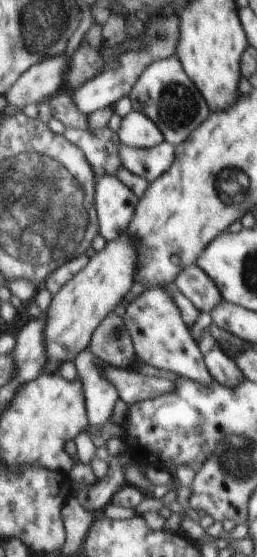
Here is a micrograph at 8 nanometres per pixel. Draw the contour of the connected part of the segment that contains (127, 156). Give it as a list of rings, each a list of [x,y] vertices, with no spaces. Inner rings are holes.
[[[164,141],[148,149],[131,148],[122,144],[119,154],[124,168],[144,177],[151,184],[171,169],[177,151],[174,144]]]

